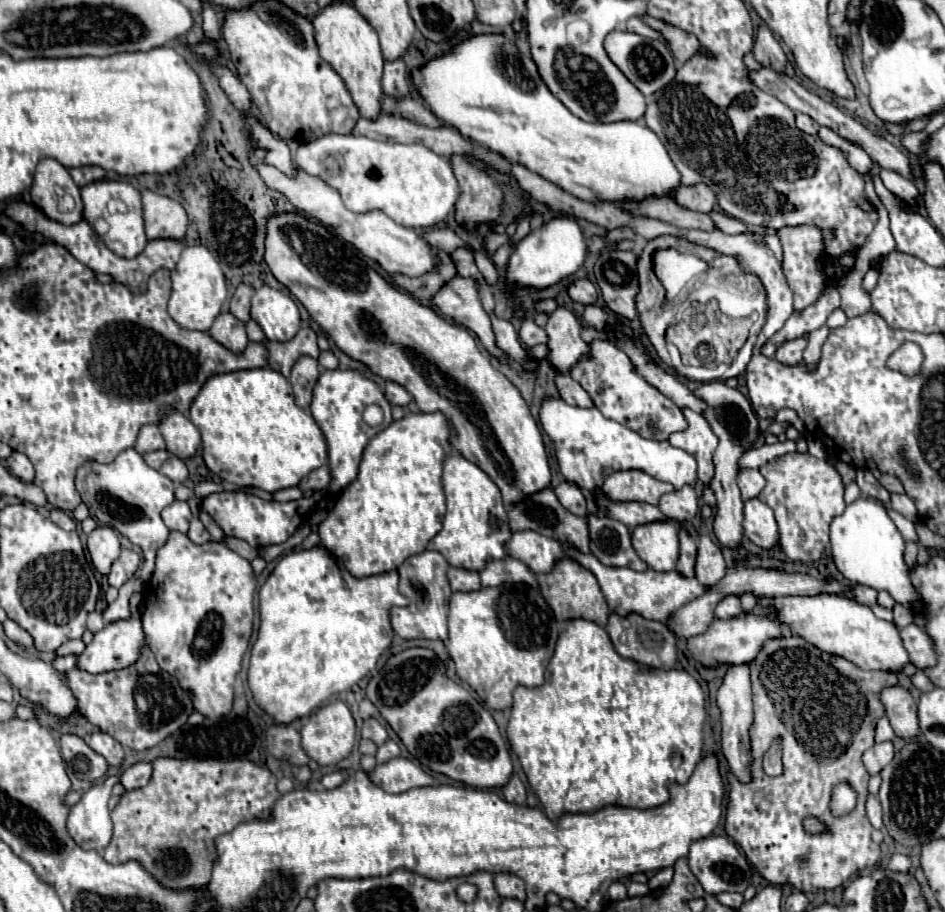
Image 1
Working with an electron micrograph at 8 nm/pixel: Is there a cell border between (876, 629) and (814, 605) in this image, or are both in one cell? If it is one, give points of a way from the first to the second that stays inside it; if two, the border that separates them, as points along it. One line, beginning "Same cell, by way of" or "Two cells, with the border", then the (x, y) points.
Same cell, by way of (872, 622)

